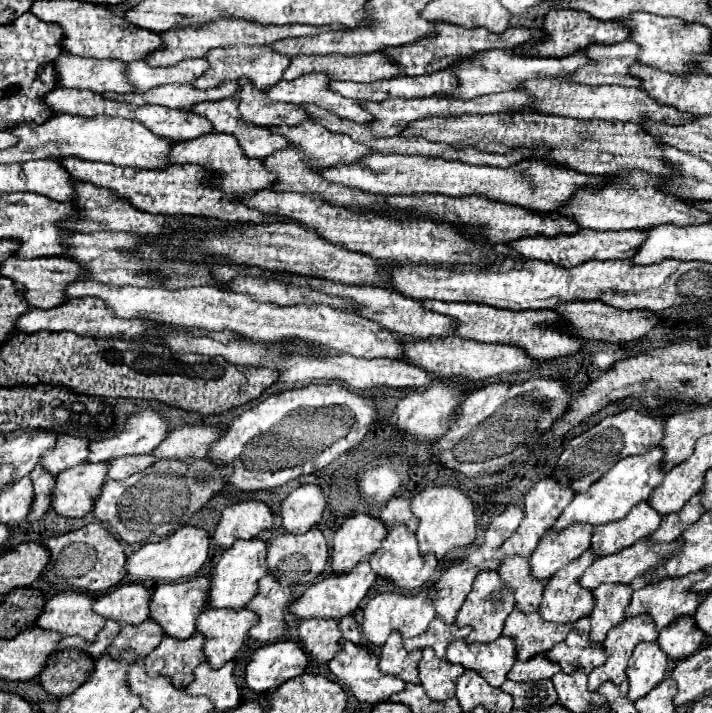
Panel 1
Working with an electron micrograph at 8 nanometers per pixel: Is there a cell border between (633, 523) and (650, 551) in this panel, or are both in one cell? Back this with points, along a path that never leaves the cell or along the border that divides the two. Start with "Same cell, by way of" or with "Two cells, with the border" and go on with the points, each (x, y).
Two cells, with the border (597, 557), (615, 554), (620, 552), (620, 550), (624, 550), (624, 548), (629, 548), (640, 540), (648, 539)

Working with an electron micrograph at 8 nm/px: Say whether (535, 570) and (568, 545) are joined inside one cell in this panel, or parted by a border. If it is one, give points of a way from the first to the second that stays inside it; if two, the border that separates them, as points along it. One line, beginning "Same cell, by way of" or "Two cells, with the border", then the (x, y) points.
Same cell, by way of (563, 551)

